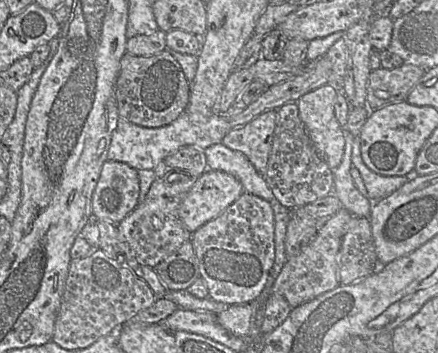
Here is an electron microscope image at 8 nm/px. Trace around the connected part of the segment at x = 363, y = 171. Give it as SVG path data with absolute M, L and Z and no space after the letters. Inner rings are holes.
M359 136L354 139L351 162L357 168L364 181L368 191L367 198L373 202L389 196L410 179L410 177L406 176L383 176L370 170L361 157Z

